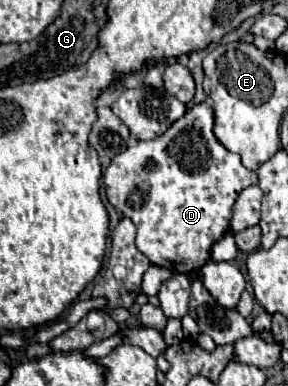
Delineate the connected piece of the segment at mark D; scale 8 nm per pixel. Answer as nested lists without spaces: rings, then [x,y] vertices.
[[[199,103],[199,105],[195,105],[195,107],[189,107],[187,109],[187,113],[179,119],[179,121],[175,121],[163,135],[159,135],[157,139],[151,139],[151,141],[137,141],[135,145],[129,145],[123,153],[119,153],[113,161],[111,161],[111,165],[105,169],[105,173],[103,173],[103,185],[105,185],[105,193],[107,193],[107,199],[109,199],[109,203],[115,207],[115,209],[119,209],[125,217],[129,217],[133,223],[135,223],[135,227],[137,227],[137,249],[145,255],[145,257],[149,257],[149,261],[153,263],[153,265],[159,265],[159,267],[165,267],[165,269],[169,269],[171,273],[191,273],[191,271],[195,271],[195,269],[201,269],[209,259],[211,259],[211,247],[213,247],[213,243],[215,241],[219,241],[225,233],[227,233],[227,229],[229,229],[229,221],[231,221],[231,209],[233,209],[233,203],[235,203],[235,199],[239,197],[239,193],[245,189],[245,187],[249,187],[249,185],[257,185],[257,175],[255,175],[255,171],[249,171],[247,167],[243,167],[243,163],[241,163],[241,157],[237,155],[237,153],[231,153],[231,151],[227,151],[219,141],[217,141],[217,137],[215,137],[215,133],[213,133],[213,123],[215,123],[215,117],[213,117],[213,109],[211,109],[211,105],[207,105],[207,103]]]

